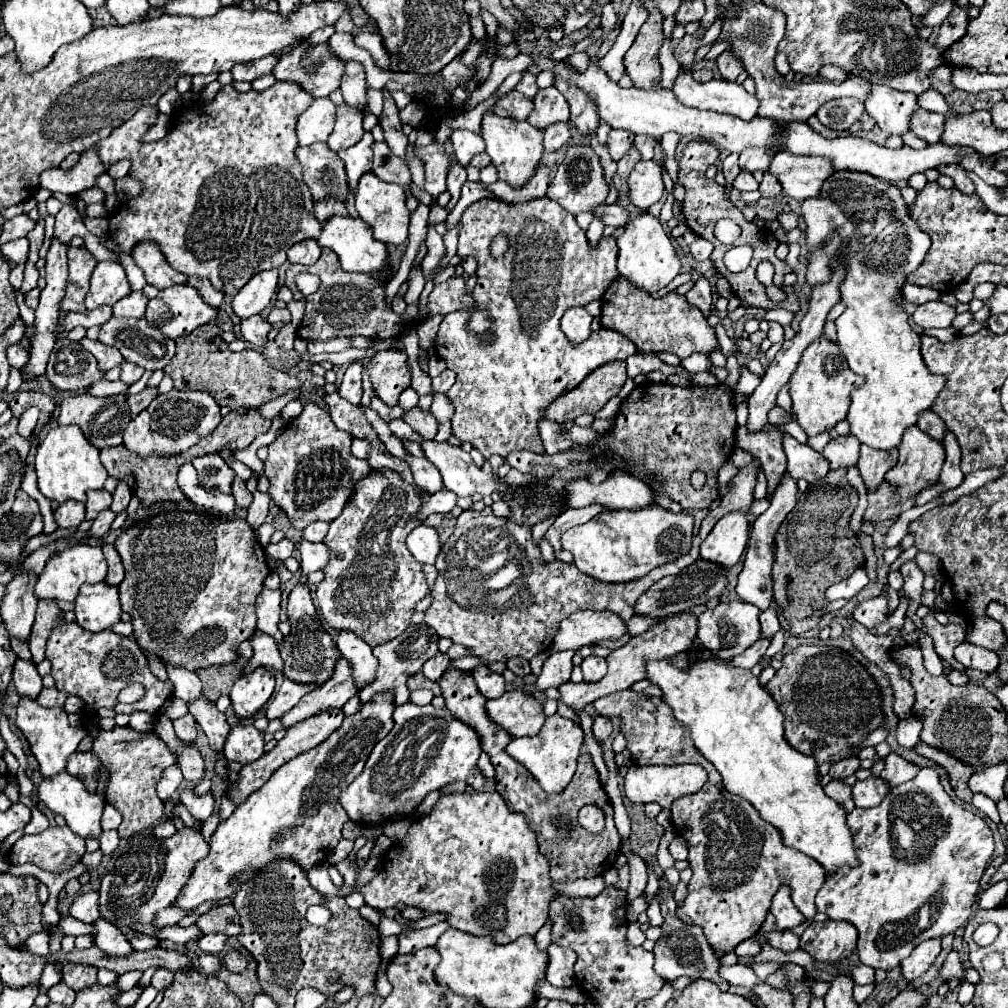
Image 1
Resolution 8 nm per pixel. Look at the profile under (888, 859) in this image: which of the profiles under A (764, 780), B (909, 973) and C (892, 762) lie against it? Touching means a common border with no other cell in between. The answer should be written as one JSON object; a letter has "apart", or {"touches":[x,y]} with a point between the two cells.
{"A":{"touches":[853,848]},"B":{"touches":[916,945]},"C":{"touches":[908,780]}}

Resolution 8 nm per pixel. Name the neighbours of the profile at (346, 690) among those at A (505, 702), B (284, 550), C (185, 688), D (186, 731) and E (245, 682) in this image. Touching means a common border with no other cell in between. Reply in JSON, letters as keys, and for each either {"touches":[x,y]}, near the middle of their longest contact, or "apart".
{"A":"apart","B":"apart","C":"apart","D":"apart","E":"apart"}

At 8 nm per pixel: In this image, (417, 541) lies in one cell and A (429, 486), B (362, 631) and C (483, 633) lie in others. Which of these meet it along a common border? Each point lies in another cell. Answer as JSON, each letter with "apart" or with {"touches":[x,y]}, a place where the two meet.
{"A":"apart","B":{"touches":[408,548]},"C":{"touches":[438,553]}}

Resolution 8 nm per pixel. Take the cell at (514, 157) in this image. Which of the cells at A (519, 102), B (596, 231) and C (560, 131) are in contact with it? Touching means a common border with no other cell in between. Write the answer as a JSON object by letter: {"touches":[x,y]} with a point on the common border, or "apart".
{"A":{"touches":[508,116]},"B":"apart","C":{"touches":[542,140]}}

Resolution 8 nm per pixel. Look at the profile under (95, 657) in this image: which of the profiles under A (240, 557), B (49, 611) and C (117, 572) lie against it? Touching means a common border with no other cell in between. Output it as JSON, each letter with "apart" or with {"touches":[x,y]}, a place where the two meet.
{"A":{"touches":[138,644]},"B":{"touches":[49,633]},"C":"apart"}

